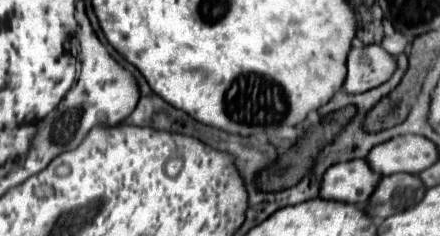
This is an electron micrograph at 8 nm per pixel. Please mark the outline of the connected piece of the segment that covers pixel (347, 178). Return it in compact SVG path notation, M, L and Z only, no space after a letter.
M351 160L333 164L319 184L319 196L325 200L339 200L363 206L371 196L379 176L367 166L365 160Z

